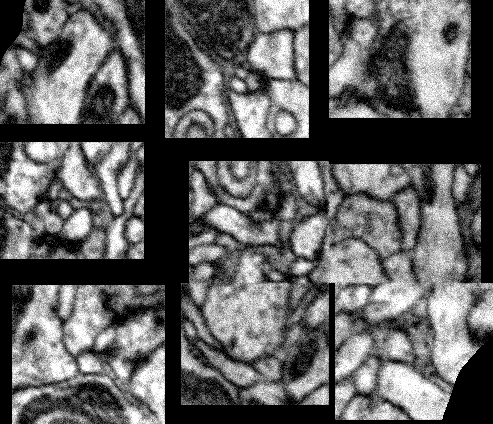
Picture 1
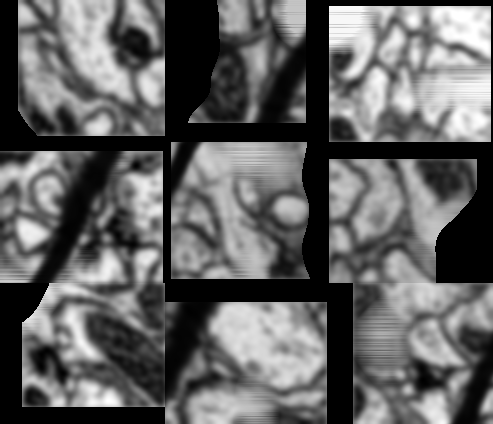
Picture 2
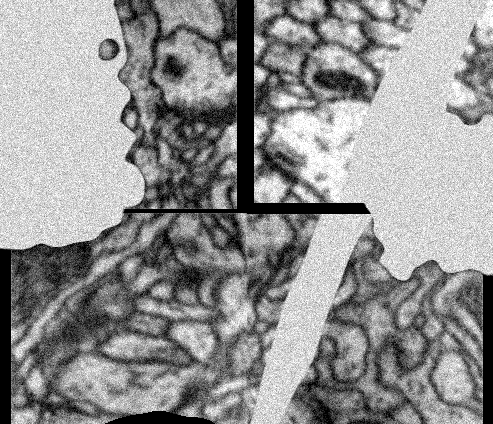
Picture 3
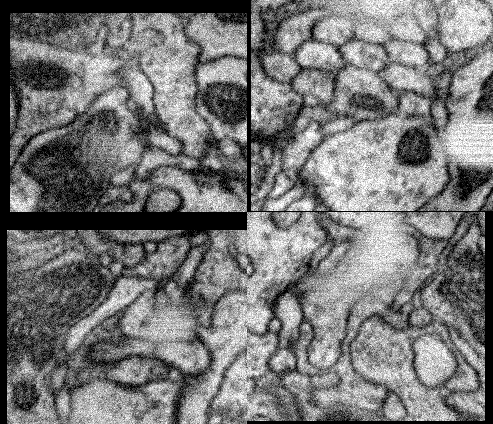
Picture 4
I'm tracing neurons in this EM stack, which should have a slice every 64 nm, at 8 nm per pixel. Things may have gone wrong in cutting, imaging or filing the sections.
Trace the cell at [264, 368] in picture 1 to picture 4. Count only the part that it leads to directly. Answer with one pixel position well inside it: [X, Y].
[410, 104]

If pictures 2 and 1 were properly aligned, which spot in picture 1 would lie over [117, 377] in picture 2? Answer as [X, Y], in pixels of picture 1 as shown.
[121, 12]

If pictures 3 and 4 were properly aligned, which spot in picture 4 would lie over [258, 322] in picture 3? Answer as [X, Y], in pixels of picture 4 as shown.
[276, 324]

